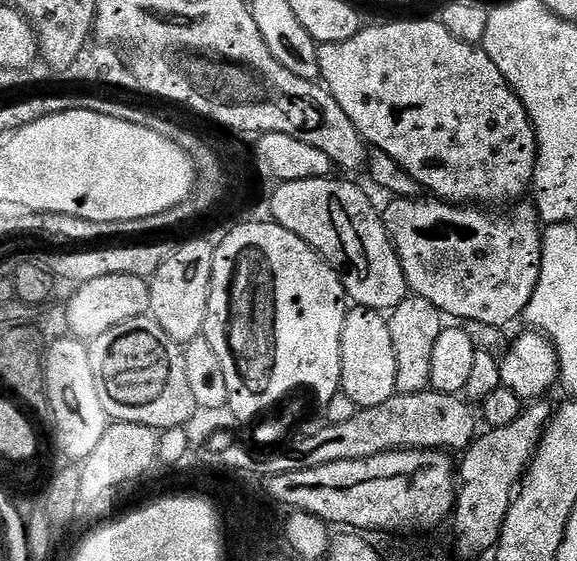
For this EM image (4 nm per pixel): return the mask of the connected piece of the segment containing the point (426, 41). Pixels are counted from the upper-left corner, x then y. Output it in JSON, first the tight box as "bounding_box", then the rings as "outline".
{"bounding_box":[318,20,538,207],"outline":[[[441,20],[434,21],[394,21],[391,25],[367,24],[352,39],[344,43],[328,43],[318,46],[318,62],[320,63],[321,84],[340,103],[344,115],[352,119],[356,131],[367,146],[384,151],[384,155],[392,155],[412,179],[416,179],[423,190],[431,189],[435,198],[451,203],[473,203],[478,207],[506,207],[509,201],[518,203],[527,196],[528,190],[534,183],[534,168],[536,167],[536,155],[538,154],[538,140],[534,134],[534,128],[530,122],[528,111],[524,111],[524,103],[512,91],[512,87],[500,75],[496,63],[488,59],[488,55],[477,45],[469,45],[460,39],[456,39],[448,31],[448,27],[442,25]]]}

